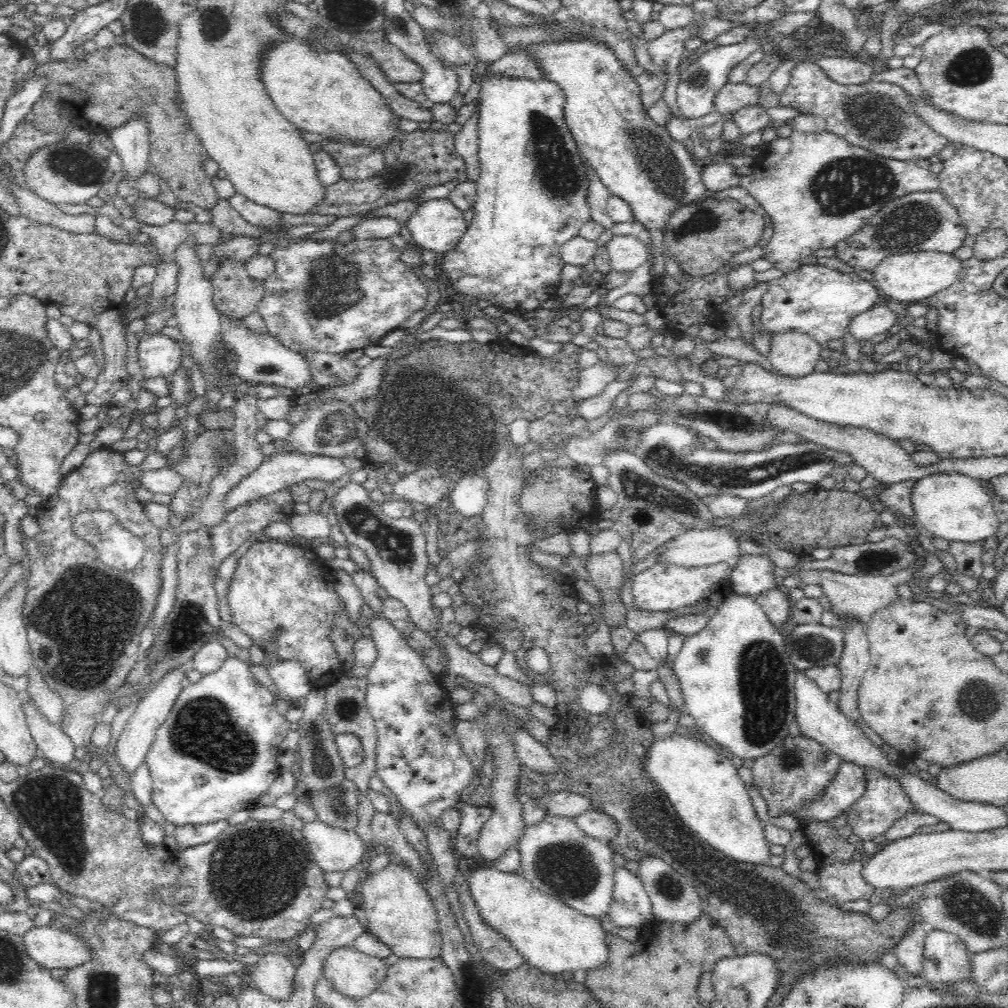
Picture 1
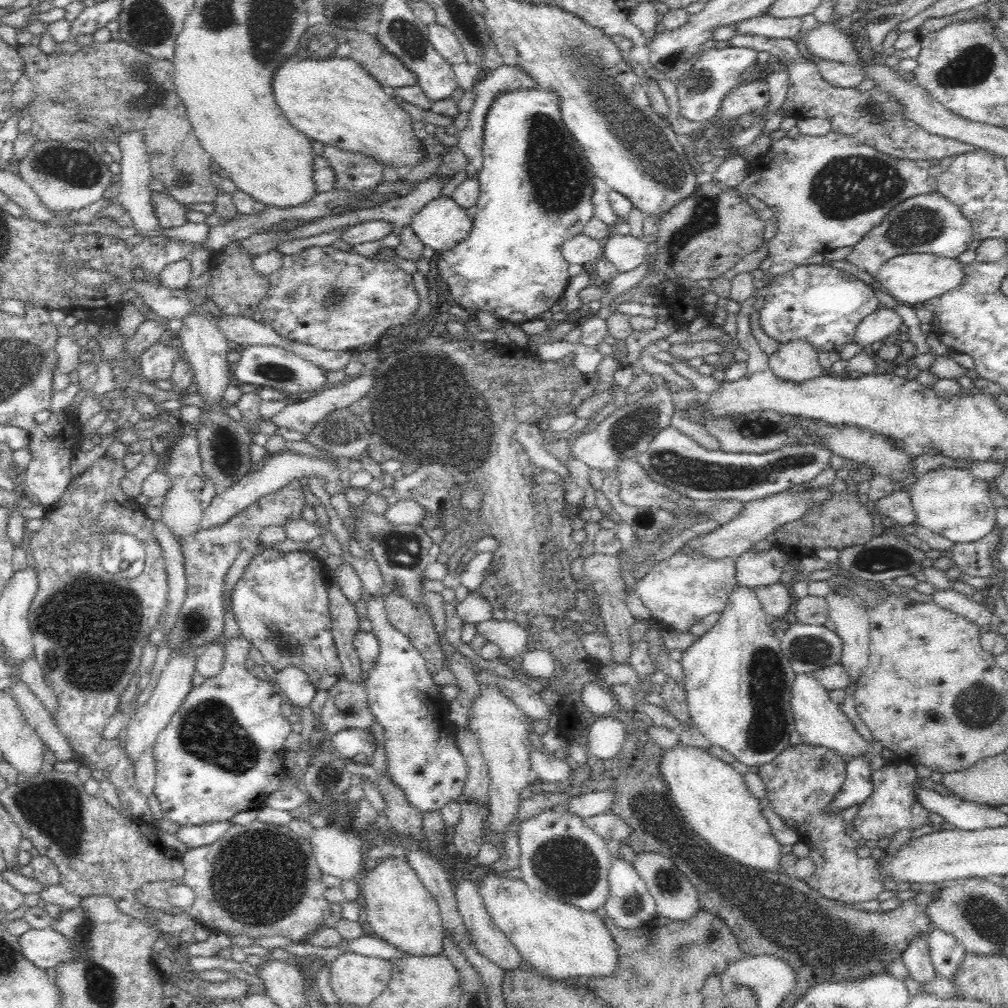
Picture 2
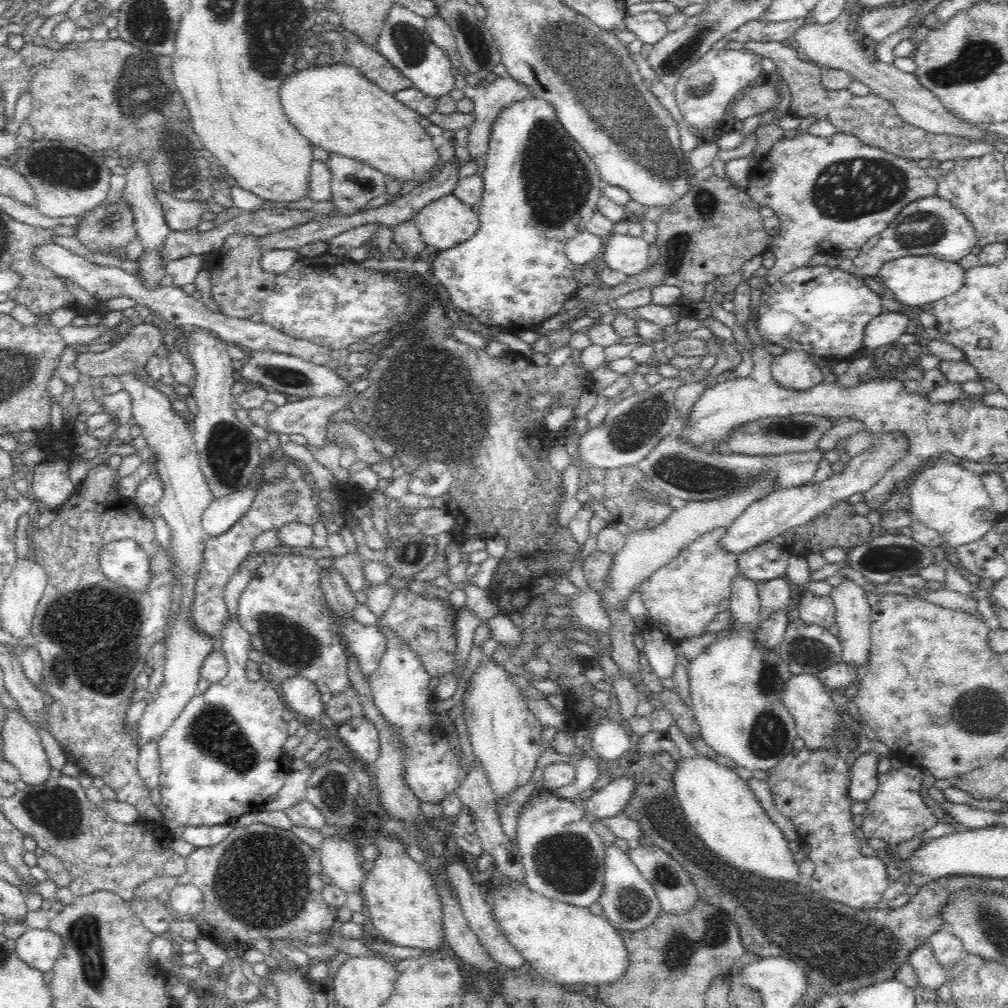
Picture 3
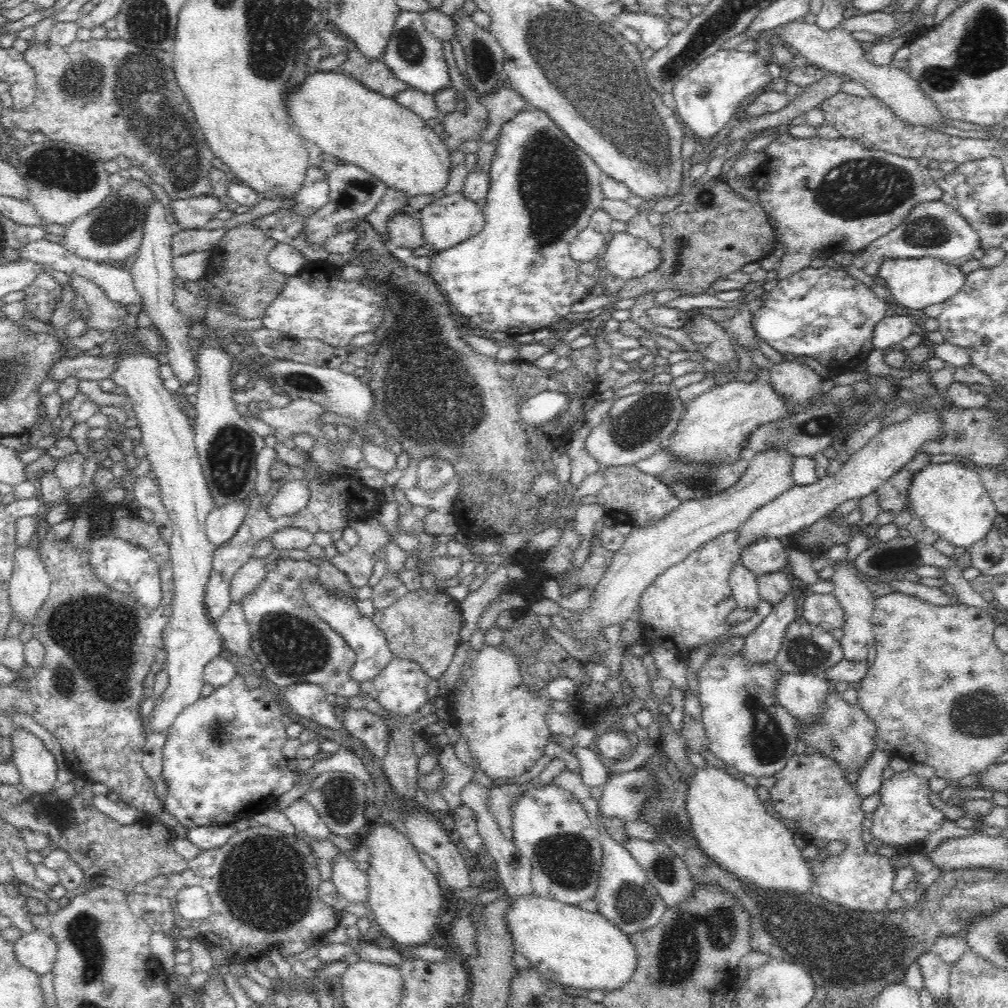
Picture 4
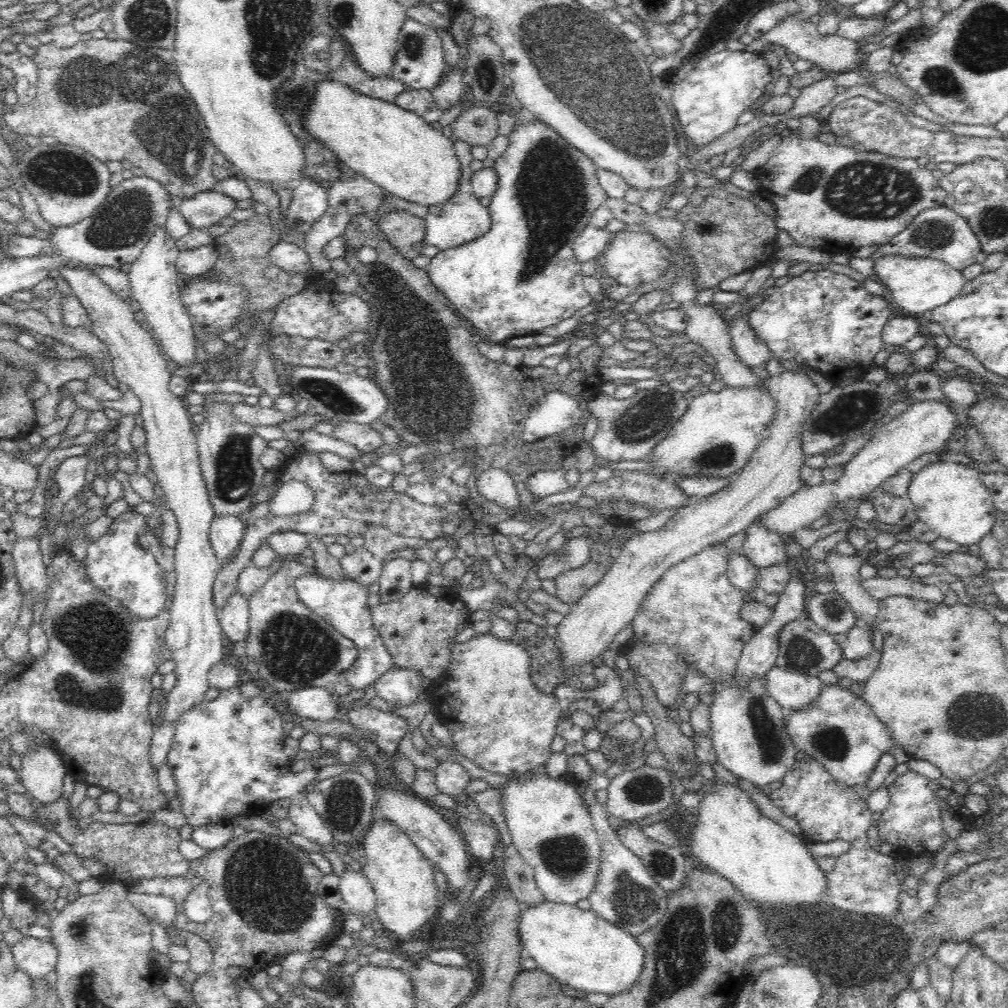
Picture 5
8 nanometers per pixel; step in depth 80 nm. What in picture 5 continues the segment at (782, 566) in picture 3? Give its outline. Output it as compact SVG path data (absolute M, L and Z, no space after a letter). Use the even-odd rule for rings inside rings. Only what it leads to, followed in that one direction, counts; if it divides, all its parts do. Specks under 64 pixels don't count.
M757 519L752 523L745 533L742 553L754 566L766 568L766 566L778 564L786 558L784 545L787 538L768 528L761 520Z

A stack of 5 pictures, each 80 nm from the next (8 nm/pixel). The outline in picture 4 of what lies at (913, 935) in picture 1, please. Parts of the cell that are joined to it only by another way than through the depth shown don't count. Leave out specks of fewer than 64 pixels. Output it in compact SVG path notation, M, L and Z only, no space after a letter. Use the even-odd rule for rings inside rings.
M933 951L925 952L917 960L920 964L924 987L927 988L937 1000L947 1003L949 998L950 965L946 964Z

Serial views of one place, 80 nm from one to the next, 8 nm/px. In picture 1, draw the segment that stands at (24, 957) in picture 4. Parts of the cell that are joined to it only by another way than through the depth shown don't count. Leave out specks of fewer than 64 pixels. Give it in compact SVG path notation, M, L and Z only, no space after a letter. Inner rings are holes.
M57 925L33 926L21 937L28 956L48 970L74 968L92 958L92 949L84 941L62 931Z

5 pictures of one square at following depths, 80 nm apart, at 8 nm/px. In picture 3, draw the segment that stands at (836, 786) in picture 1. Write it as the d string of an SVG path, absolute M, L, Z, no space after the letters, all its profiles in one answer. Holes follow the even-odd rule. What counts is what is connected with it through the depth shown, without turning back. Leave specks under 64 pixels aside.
M867 749L851 761L851 783L848 796L856 801L869 801L878 788L878 754Z

